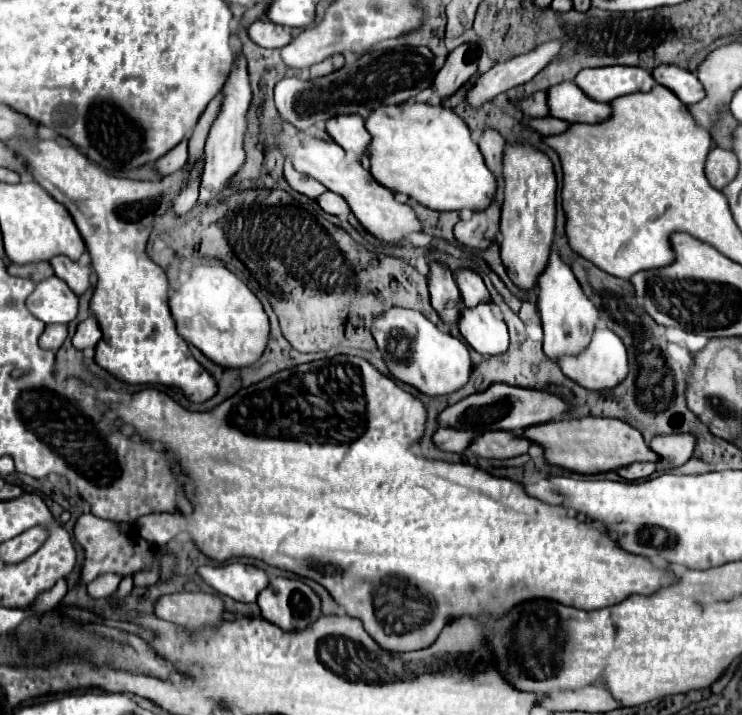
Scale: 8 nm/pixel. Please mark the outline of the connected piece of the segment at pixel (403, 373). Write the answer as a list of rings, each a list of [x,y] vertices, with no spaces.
[[[390,308],[378,314],[372,322],[372,336],[382,352],[382,358],[388,364],[390,374],[424,394],[440,396],[450,394],[468,382],[468,374],[472,370],[470,354],[466,344],[458,338],[438,330],[422,312],[410,308]]]

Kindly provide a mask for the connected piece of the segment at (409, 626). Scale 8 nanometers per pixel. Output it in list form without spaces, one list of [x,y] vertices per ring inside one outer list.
[[[340,354],[332,360],[316,360],[296,366],[294,370],[282,370],[258,384],[238,390],[220,406],[206,412],[190,412],[182,408],[176,400],[172,400],[166,392],[160,392],[156,388],[146,388],[134,394],[128,406],[110,404],[110,408],[118,412],[118,418],[124,424],[132,424],[144,440],[160,440],[168,450],[178,452],[182,472],[196,482],[194,512],[190,516],[150,514],[140,518],[138,526],[142,526],[144,540],[162,548],[178,532],[190,532],[198,548],[214,560],[224,562],[232,556],[250,556],[270,566],[312,578],[318,584],[322,584],[340,606],[344,606],[348,616],[360,618],[364,630],[378,642],[380,648],[388,652],[412,652],[428,648],[438,638],[442,626],[450,622],[450,618],[474,616],[484,610],[490,614],[504,614],[504,610],[528,598],[550,598],[566,606],[596,610],[618,604],[632,594],[652,594],[660,588],[664,574],[672,576],[670,570],[656,570],[648,558],[632,556],[620,550],[616,544],[612,544],[608,534],[600,532],[598,528],[586,522],[576,520],[564,506],[550,506],[540,502],[538,498],[530,498],[524,492],[522,484],[518,482],[512,482],[508,478],[496,478],[472,464],[452,464],[452,462],[438,462],[438,460],[428,460],[424,456],[416,456],[412,452],[412,446],[420,442],[426,428],[424,404],[414,394],[402,390],[392,378],[384,376],[380,370],[376,370],[368,360],[360,356]]]

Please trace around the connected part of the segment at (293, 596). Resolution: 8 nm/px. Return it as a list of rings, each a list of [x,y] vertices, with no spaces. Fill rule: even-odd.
[[[276,576],[258,594],[262,618],[280,626],[282,630],[302,630],[314,622],[320,612],[320,598],[298,578]]]

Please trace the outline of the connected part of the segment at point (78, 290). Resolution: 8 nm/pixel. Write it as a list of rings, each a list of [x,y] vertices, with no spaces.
[[[54,256],[50,260],[52,268],[54,268],[54,274],[58,278],[62,278],[64,282],[68,282],[68,286],[72,288],[72,292],[76,296],[84,294],[90,286],[90,266],[82,266],[66,256]]]

